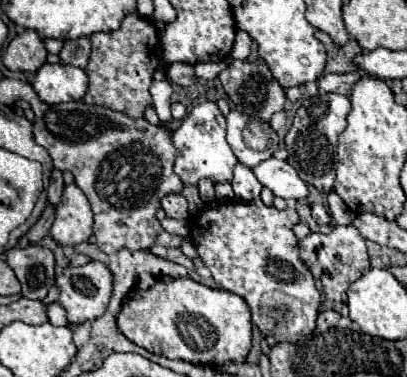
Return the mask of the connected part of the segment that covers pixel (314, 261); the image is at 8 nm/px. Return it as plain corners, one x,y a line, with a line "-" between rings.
353,224
335,226
329,234
317,234
317,232
309,234
307,238
299,240
299,252
301,252
301,260
311,268
313,276
321,280
327,298
335,302
345,302
347,288
371,268
365,240

